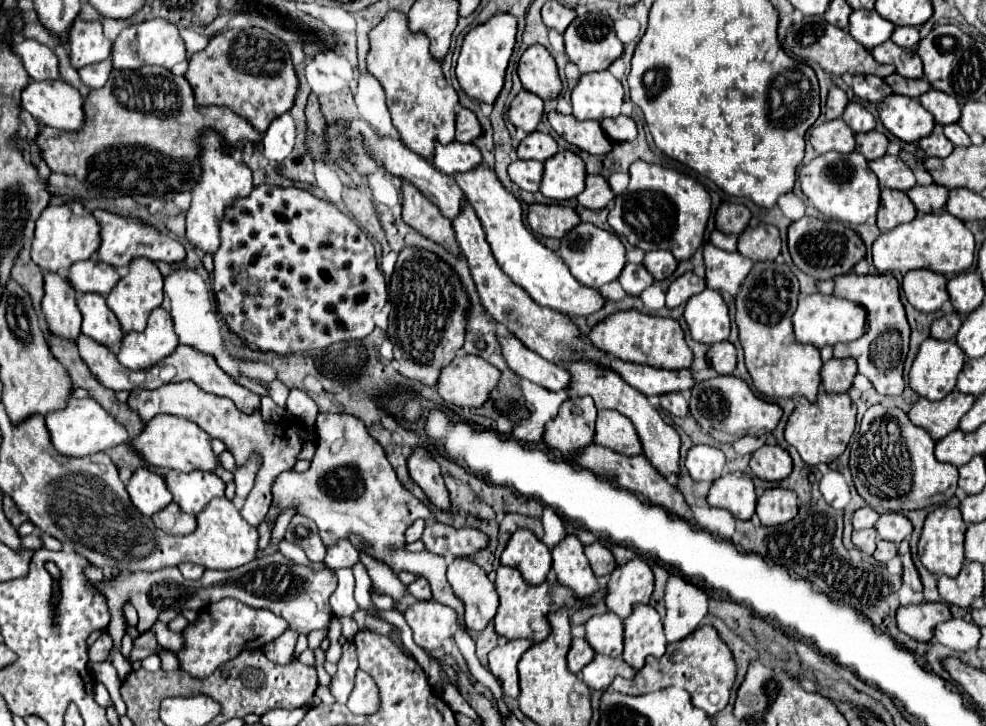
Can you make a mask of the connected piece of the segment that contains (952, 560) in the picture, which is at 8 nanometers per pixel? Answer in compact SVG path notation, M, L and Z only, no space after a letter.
M939 506L935 508L923 526L919 544L917 544L917 556L921 560L921 564L937 576L951 576L955 578L963 566L963 536L965 536L965 528L967 524L963 524L963 518L959 516L957 508L949 508L949 506Z

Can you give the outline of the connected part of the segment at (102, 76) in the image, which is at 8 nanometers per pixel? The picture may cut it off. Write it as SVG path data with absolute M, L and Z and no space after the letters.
M103 60L103 62L89 64L89 66L81 68L79 74L81 74L81 80L83 80L85 86L89 86L89 88L101 88L107 82L111 70L113 70L111 60Z

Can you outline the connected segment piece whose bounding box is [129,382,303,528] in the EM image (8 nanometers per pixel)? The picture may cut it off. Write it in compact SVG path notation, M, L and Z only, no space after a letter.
M177 382L177 384L165 384L157 390L133 390L131 396L129 396L129 406L139 412L139 416L143 416L145 422L149 422L151 418L155 418L157 414L173 414L173 416L183 416L183 418L189 418L193 422L197 422L211 438L219 438L221 442L227 444L227 448L231 450L231 454L235 456L237 460L237 466L245 464L247 458L253 454L253 452L259 452L261 458L263 458L263 464L261 464L261 470L257 472L257 478L255 478L255 486L253 490L249 492L247 500L245 500L245 506L241 508L241 516L253 524L255 528L265 520L265 514L273 502L273 496L271 496L271 486L273 486L273 480L285 472L285 470L291 470L297 462L297 454L303 446L303 440L299 438L299 424L277 424L277 426L269 426L263 422L261 414L255 412L251 416L239 412L235 408L235 404L231 404L231 400L227 398L221 398L221 396L215 396L215 394L207 394L203 392L199 386L195 386L193 382Z

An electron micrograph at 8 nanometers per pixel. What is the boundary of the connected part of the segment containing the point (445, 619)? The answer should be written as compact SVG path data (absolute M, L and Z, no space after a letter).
M435 600L415 602L403 612L407 624L413 630L413 640L423 650L433 650L445 644L453 636L453 624L457 614L453 608L443 606Z

